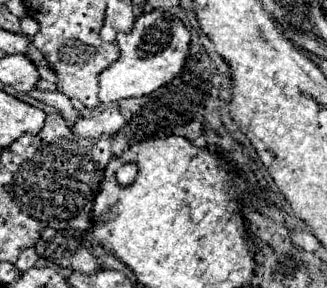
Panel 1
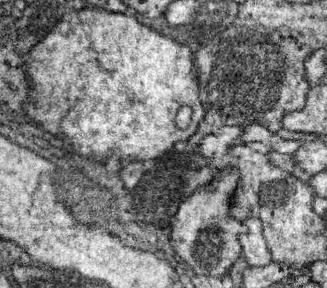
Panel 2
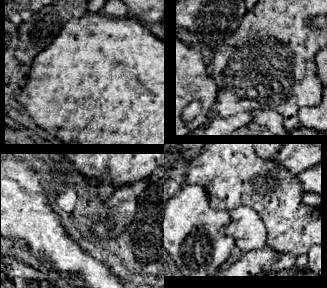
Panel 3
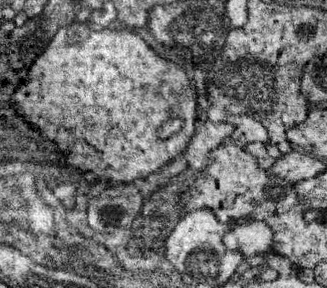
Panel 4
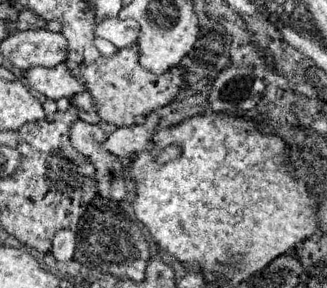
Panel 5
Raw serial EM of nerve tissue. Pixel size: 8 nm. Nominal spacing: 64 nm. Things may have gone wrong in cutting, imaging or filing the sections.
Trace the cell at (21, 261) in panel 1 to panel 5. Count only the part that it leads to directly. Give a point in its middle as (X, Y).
(64, 243)

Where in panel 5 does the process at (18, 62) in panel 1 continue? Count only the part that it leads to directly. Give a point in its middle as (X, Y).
(53, 82)

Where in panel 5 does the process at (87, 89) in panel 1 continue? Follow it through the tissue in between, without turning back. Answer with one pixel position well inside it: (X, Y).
(124, 93)

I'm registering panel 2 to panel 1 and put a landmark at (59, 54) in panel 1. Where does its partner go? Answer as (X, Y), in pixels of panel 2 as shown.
(290, 185)

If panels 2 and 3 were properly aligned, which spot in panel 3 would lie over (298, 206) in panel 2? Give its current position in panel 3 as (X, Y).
(295, 197)

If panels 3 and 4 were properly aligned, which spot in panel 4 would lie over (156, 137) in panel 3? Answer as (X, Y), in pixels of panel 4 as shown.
(153, 140)

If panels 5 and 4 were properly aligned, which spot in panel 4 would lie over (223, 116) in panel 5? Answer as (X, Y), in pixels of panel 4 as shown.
(116, 188)

